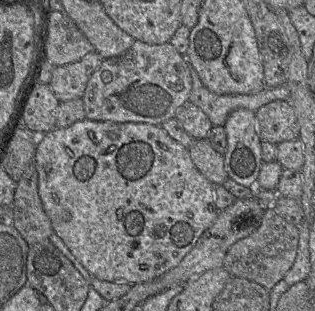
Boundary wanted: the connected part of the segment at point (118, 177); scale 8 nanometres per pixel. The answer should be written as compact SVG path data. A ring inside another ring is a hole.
M80 120L68 127L57 127L40 135L36 143L34 166L38 174L38 192L53 231L62 239L71 253L95 278L112 283L130 285L148 282L177 266L200 236L216 220L219 210L214 201L214 187L194 165L189 148L174 140L160 125L141 122L104 122Z

